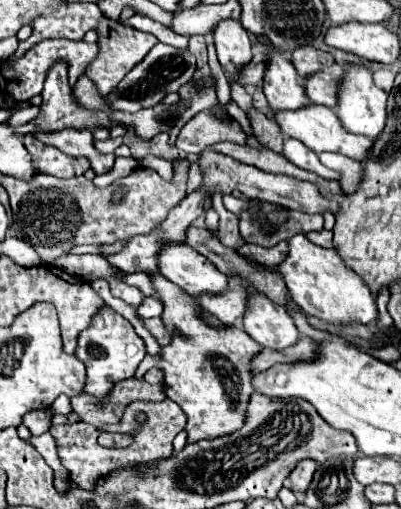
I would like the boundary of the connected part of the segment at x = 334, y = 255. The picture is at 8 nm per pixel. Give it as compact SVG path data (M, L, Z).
M295 235L289 239L289 255L279 267L275 267L275 271L283 273L291 299L307 315L313 315L321 321L335 325L347 323L369 325L379 317L375 299L367 283L361 277L355 277L355 273L343 263L335 249L323 249L311 243L305 235Z

